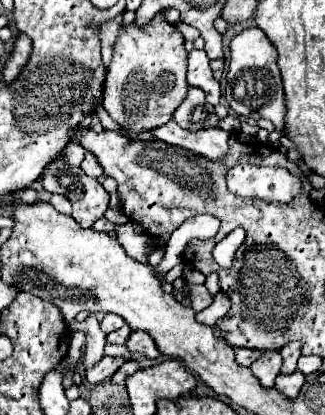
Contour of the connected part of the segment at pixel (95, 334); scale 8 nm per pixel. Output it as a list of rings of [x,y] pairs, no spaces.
[[[86,319],[82,323],[74,321],[70,329],[78,329],[86,333],[86,349],[82,355],[84,369],[90,369],[96,363],[100,363],[100,359],[104,357],[104,345],[106,345],[106,333],[100,329],[100,323],[96,319]]]

